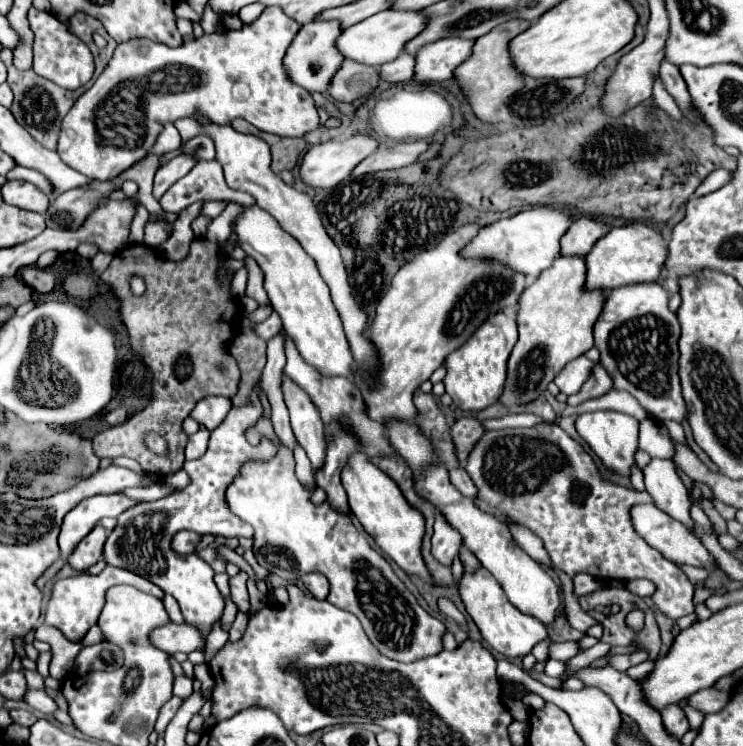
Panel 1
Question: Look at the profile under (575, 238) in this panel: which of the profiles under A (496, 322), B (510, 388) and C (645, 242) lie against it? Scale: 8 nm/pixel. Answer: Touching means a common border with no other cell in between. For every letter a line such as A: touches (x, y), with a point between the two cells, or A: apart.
A: apart
B: touches (572, 255)
C: touches (595, 242)

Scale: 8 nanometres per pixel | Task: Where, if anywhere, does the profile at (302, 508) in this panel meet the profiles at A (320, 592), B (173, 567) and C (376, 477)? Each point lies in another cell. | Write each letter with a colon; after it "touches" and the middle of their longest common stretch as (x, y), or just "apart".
A: touches (324, 575)
B: touches (231, 483)
C: touches (384, 554)

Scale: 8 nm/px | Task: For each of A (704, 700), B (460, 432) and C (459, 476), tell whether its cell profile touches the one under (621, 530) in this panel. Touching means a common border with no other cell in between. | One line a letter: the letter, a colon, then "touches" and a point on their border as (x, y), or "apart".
A: apart
B: touches (471, 447)
C: touches (472, 481)

